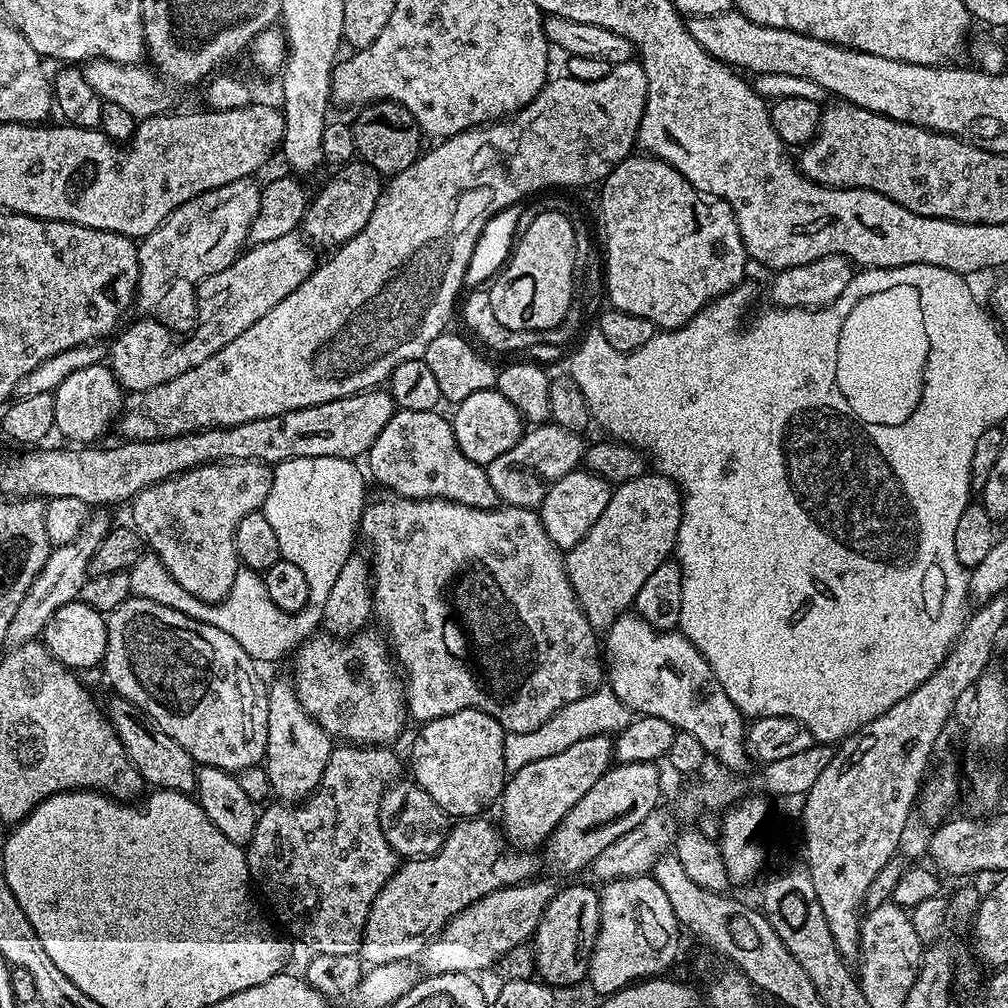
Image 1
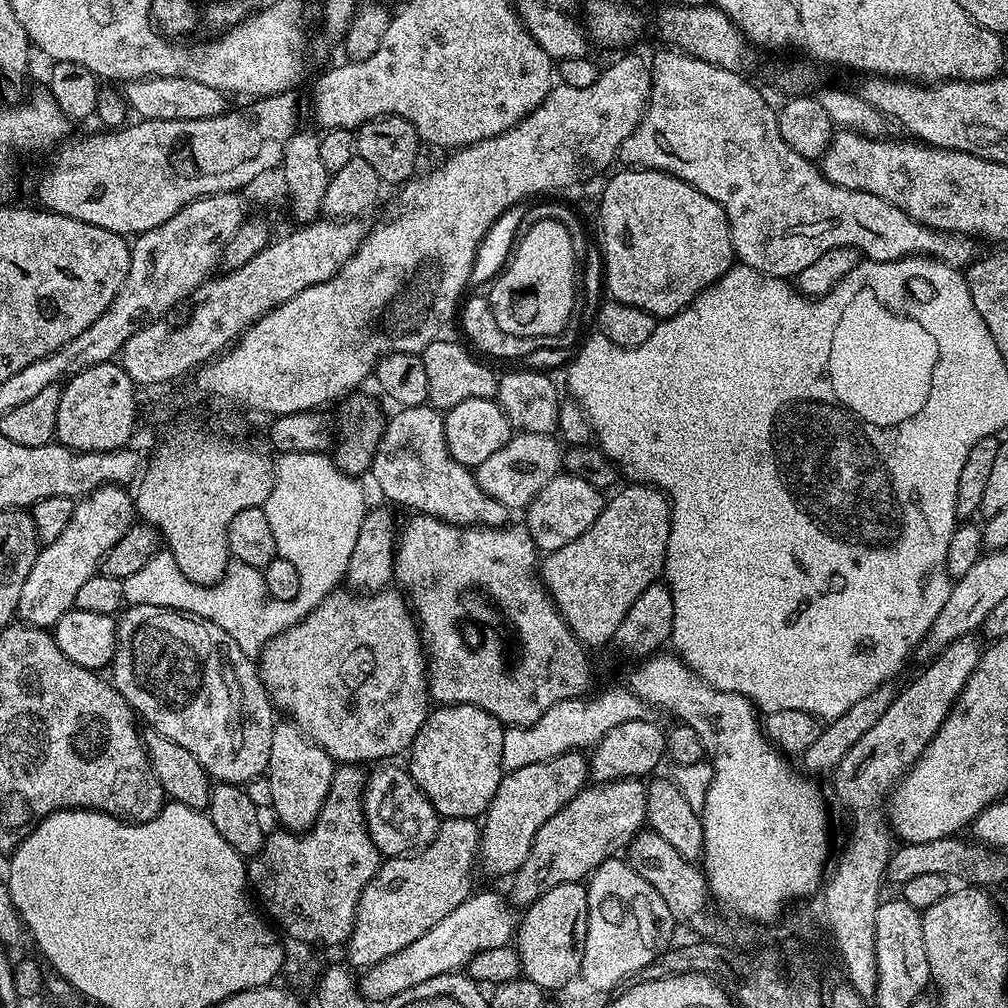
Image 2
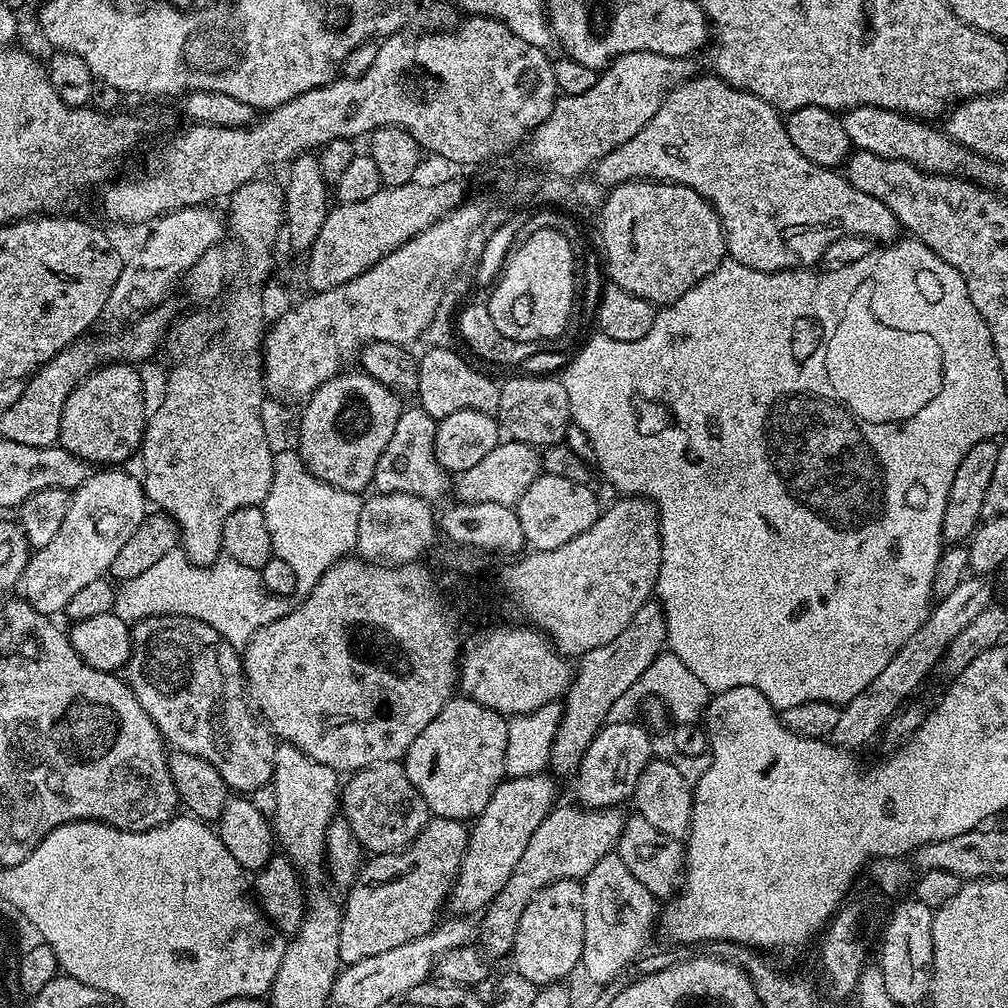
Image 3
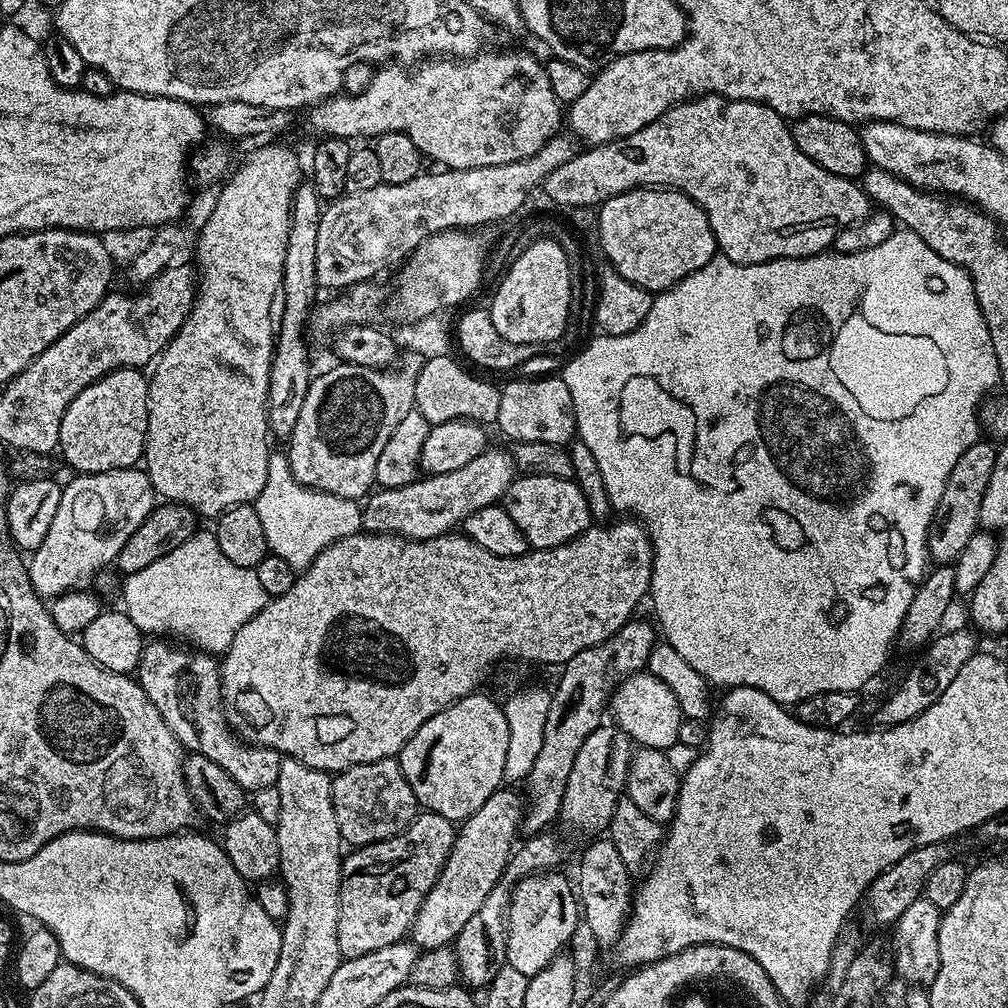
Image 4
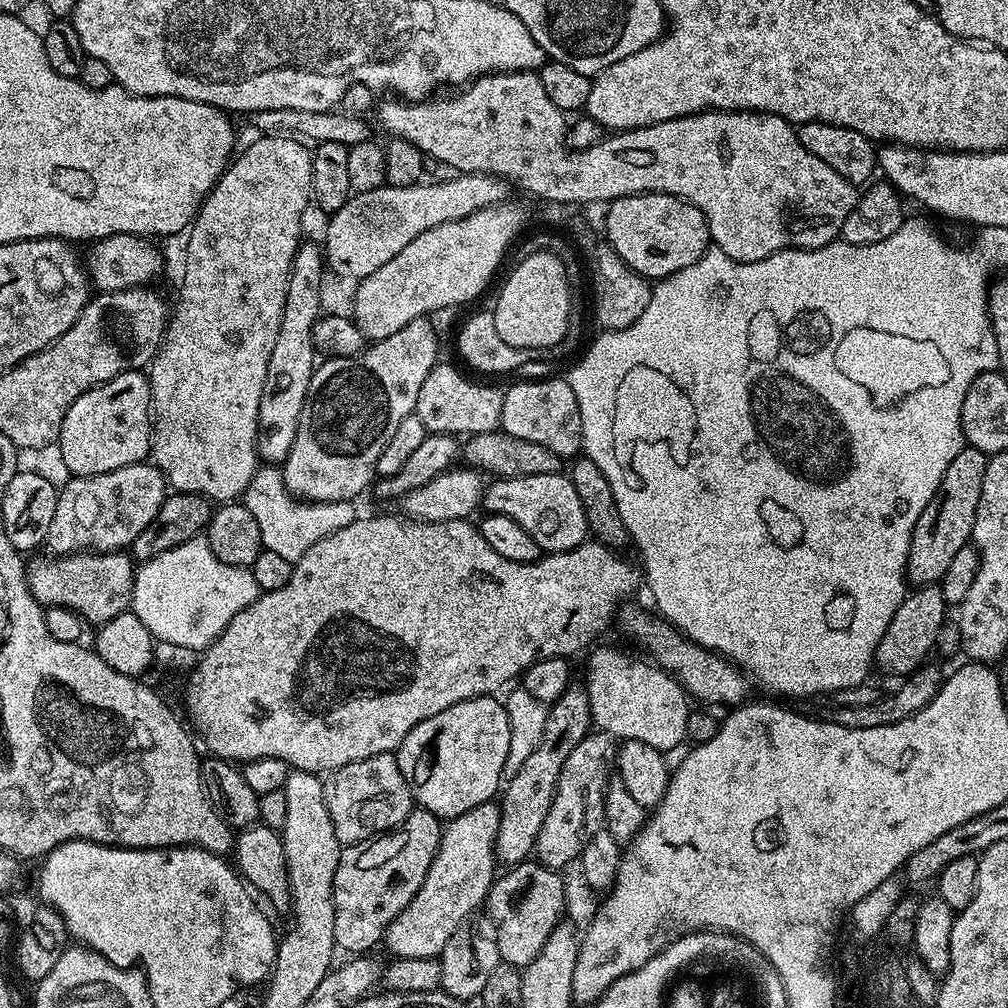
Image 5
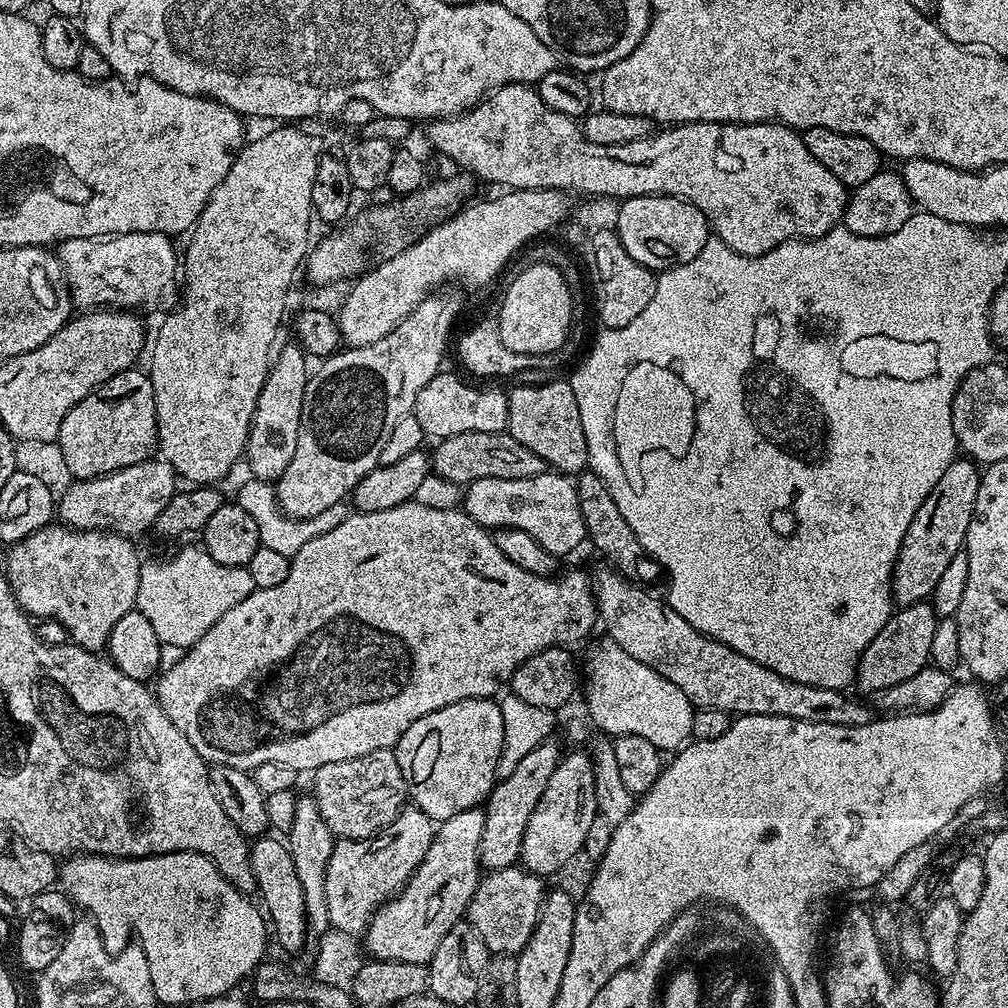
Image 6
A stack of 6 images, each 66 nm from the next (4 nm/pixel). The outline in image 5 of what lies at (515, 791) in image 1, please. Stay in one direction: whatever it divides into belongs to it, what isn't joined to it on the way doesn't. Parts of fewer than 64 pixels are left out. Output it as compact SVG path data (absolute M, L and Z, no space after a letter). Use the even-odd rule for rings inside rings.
M489 802L458 814L443 825L440 845L426 874L426 882L414 894L410 906L390 922L383 943L396 958L436 958L450 942L450 934L469 919L476 907L483 905L498 875L496 839L500 825L500 805Z

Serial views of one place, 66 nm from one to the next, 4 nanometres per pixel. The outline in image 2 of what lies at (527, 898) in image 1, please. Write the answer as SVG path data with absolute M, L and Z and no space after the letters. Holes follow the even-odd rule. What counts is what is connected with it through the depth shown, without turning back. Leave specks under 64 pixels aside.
M479 892L464 900L462 906L450 910L438 926L430 926L430 930L426 930L418 942L410 942L406 950L398 950L398 954L390 954L390 958L374 967L363 969L358 980L360 995L369 1002L385 1002L430 978L463 969L479 952L505 947L518 927L517 913L512 913L513 905L498 893Z

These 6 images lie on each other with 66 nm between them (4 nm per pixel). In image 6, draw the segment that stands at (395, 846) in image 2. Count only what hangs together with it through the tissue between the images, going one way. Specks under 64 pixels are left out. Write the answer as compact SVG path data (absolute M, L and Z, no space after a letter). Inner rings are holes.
M391 748L374 750L358 758L342 762L326 762L326 766L311 773L311 796L332 831L333 837L342 840L368 840L390 822L406 806L408 787L402 778L398 758Z

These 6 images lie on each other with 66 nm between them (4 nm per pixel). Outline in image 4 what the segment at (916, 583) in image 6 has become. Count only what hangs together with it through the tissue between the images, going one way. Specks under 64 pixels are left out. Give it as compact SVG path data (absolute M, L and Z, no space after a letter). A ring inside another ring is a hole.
M981 438L958 458L958 462L954 462L954 470L950 470L950 478L946 478L946 490L942 490L942 498L938 498L938 510L934 510L934 518L928 527L928 555L937 565L951 565L981 527L980 503L982 494L986 494L986 486L990 486L996 450L995 443Z

